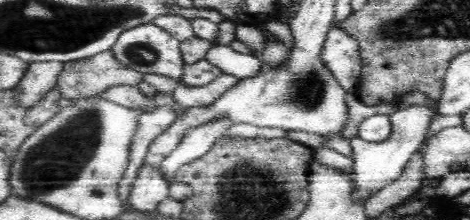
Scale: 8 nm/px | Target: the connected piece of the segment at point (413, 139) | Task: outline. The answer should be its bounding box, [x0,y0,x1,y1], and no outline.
[348,106,436,201]

